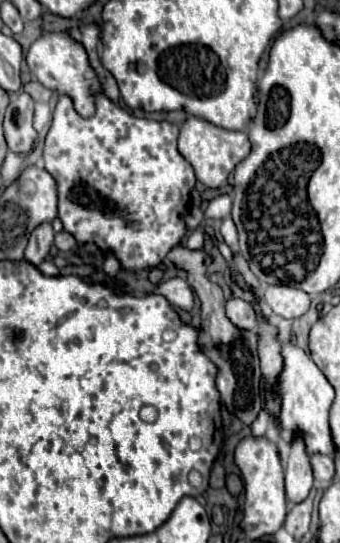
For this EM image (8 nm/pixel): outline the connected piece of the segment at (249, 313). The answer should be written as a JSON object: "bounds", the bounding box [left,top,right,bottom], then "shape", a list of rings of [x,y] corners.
{"bounds":[227,298,257,330],"shape":[[[231,298],[227,300],[227,318],[241,330],[255,330],[257,328],[257,316],[253,306],[247,300],[241,298]]]}

